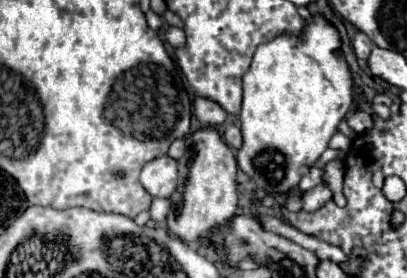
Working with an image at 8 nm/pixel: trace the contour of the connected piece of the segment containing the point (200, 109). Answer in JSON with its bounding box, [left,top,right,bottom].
[194,97,228,127]

